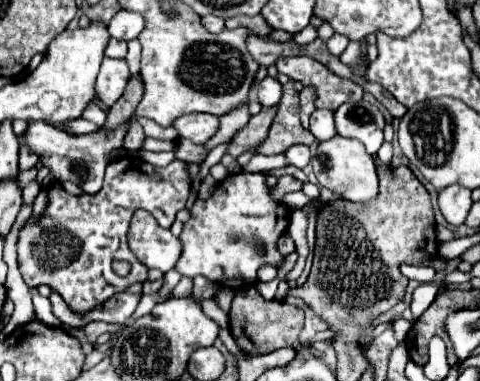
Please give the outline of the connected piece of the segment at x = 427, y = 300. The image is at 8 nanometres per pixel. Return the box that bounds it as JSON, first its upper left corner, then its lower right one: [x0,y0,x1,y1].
[411,282,440,318]

